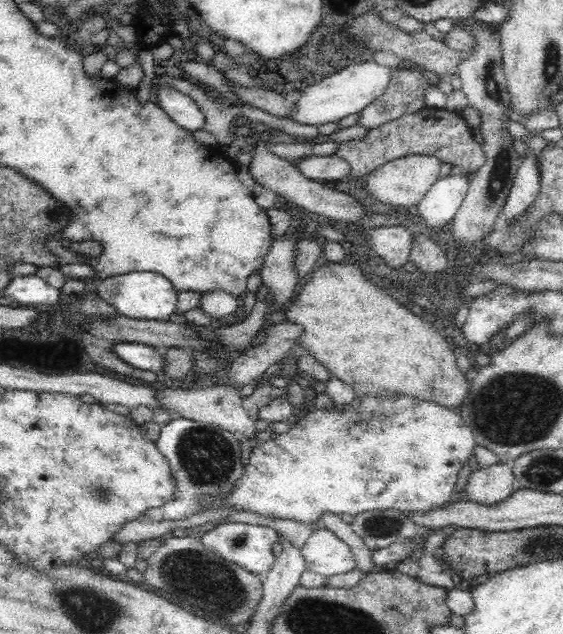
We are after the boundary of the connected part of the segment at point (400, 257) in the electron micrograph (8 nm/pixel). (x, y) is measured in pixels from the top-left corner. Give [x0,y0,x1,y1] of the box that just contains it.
[361,226,414,267]

